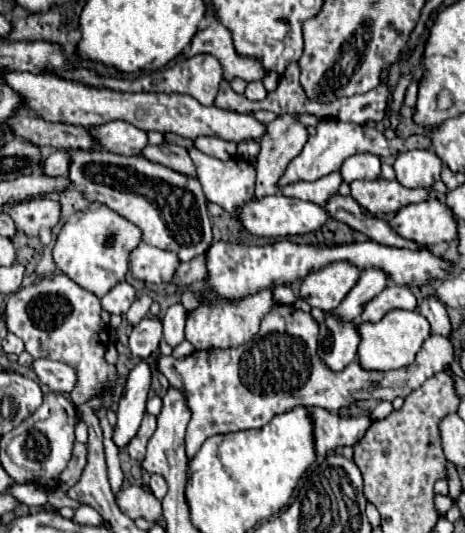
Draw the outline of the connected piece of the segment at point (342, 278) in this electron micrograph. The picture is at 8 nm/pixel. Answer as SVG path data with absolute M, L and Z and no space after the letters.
M332 262L324 270L316 270L304 278L300 296L312 306L324 312L334 310L348 296L348 290L356 286L360 270L350 262Z

